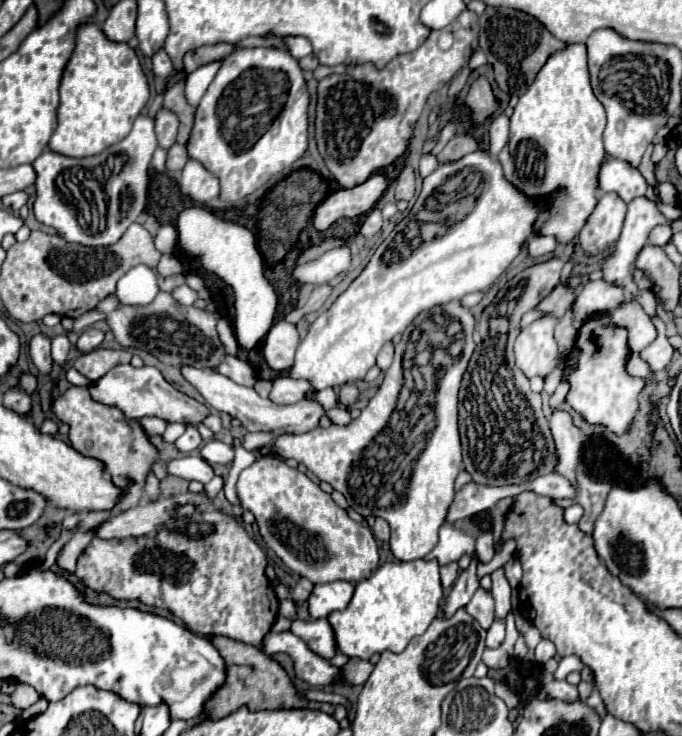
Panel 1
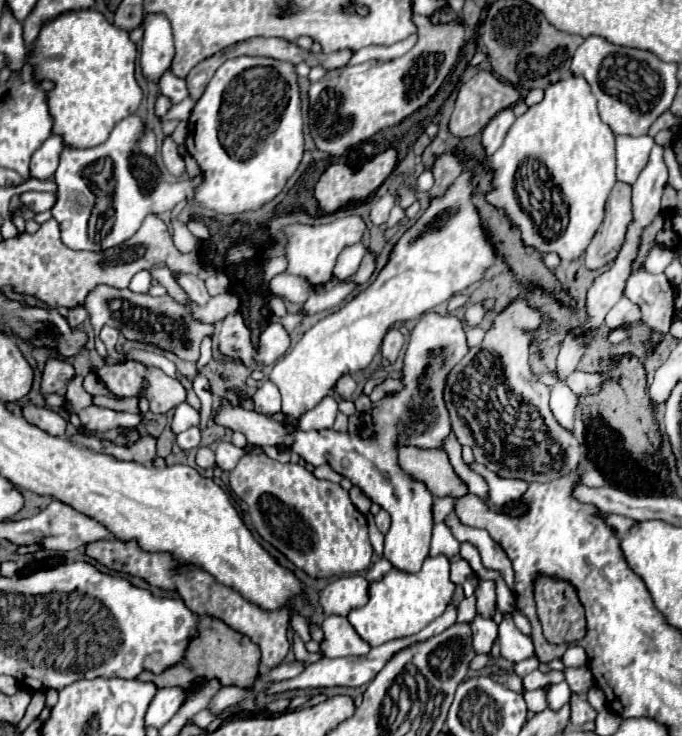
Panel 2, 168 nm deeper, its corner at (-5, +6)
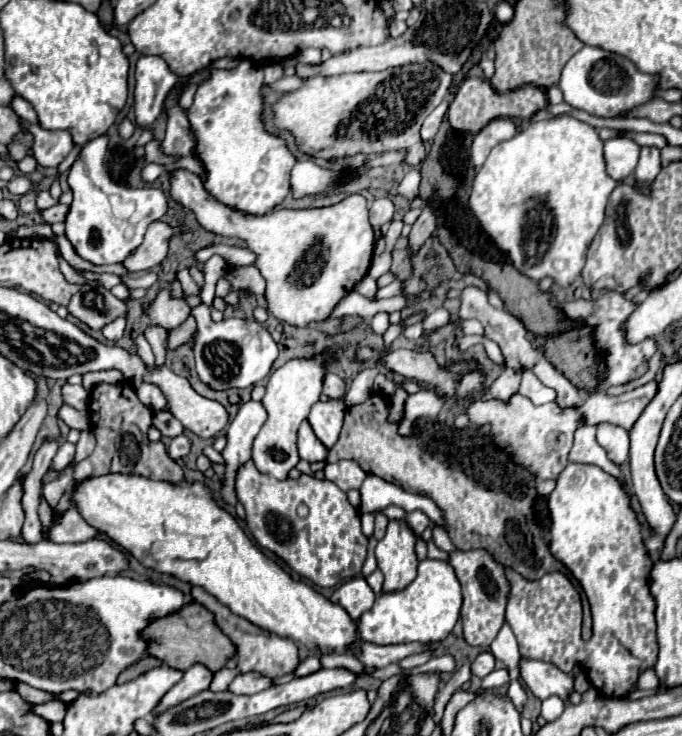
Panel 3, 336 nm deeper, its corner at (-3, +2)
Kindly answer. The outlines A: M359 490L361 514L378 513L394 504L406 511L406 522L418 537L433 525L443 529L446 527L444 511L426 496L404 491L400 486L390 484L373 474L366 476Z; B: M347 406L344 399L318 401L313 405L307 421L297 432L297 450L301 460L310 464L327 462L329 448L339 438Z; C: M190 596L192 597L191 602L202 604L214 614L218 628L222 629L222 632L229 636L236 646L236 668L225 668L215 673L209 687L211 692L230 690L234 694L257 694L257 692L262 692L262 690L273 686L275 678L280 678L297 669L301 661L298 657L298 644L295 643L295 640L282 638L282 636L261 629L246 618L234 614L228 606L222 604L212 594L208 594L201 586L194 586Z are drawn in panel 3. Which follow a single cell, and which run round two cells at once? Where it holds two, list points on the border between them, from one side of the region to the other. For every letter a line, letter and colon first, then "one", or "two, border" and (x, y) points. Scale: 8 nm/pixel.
A: two, border (407, 513), (419, 509), (427, 515), (432, 525)
B: two, border (307, 421), (313, 433), (328, 448)
C: two, border (273, 679), (257, 671), (239, 672), (229, 682), (227, 689)

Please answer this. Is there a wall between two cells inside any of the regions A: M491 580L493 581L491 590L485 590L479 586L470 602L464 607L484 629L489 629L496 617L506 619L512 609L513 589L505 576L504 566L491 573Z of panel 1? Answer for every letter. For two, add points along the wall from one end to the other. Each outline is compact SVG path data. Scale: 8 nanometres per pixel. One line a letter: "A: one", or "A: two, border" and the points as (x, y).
A: two, border (491, 590), (494, 604), (495, 617)

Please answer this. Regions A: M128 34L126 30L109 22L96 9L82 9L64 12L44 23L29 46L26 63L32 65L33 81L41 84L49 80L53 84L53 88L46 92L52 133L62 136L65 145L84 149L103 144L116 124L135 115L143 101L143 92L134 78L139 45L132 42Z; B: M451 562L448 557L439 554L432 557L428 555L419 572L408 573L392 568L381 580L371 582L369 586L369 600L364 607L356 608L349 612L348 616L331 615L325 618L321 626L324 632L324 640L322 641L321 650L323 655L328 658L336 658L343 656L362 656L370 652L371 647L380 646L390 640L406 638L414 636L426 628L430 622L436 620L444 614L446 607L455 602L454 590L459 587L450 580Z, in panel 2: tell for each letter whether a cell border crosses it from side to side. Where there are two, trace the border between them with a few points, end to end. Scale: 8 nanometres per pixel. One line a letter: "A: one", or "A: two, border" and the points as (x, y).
A: one
B: two, border (347, 616), (347, 620), (353, 629), (371, 646)

